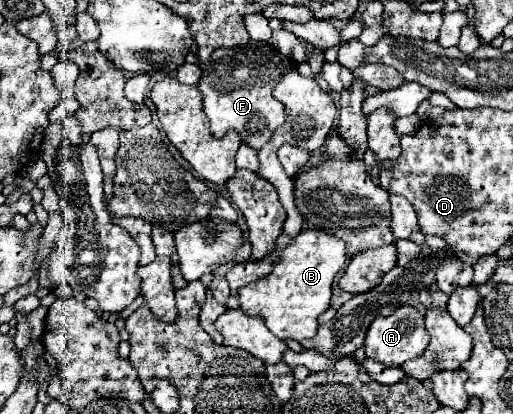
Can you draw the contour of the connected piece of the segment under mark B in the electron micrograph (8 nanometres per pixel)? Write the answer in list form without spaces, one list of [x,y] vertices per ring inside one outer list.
[[[304,229],[282,249],[274,269],[264,279],[258,279],[240,289],[240,309],[248,315],[262,315],[268,329],[278,339],[314,337],[318,317],[328,311],[332,297],[332,281],[346,263],[346,243],[320,229]]]

